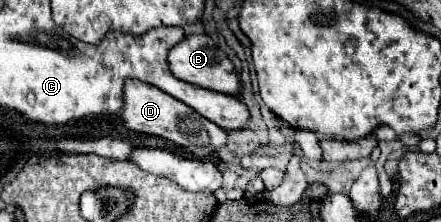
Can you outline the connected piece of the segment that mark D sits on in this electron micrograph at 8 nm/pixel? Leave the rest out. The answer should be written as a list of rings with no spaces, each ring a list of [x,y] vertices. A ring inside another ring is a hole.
[[[126,80],[126,84],[124,84],[122,118],[130,130],[166,138],[166,140],[186,148],[188,152],[192,152],[198,158],[210,156],[214,150],[218,150],[220,146],[226,146],[226,142],[228,142],[228,130],[206,120],[204,116],[200,116],[196,110],[192,110],[184,102],[176,100],[174,96],[170,96],[158,88],[152,88],[150,84],[140,82],[140,80]]]

